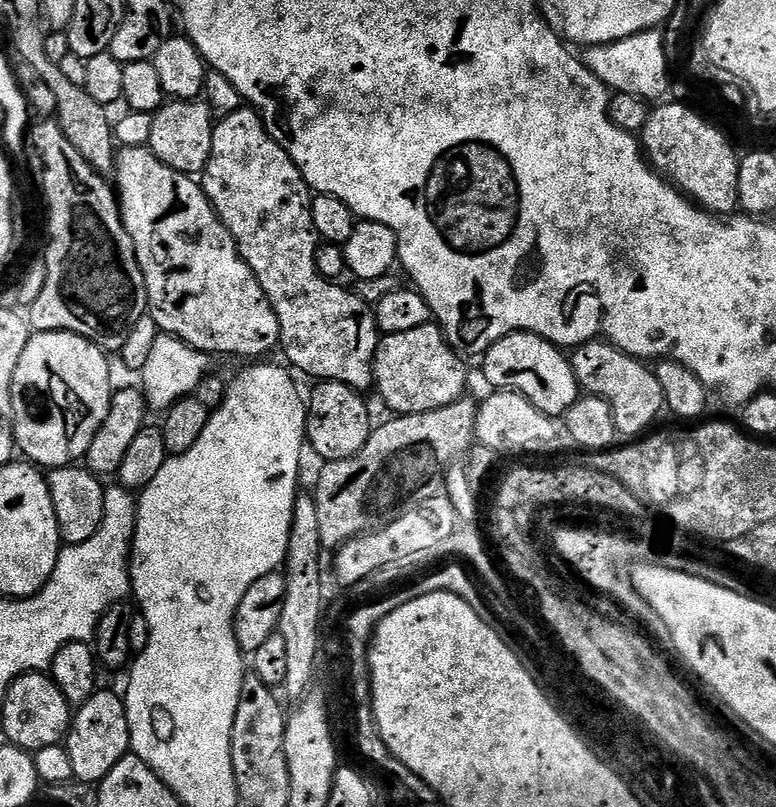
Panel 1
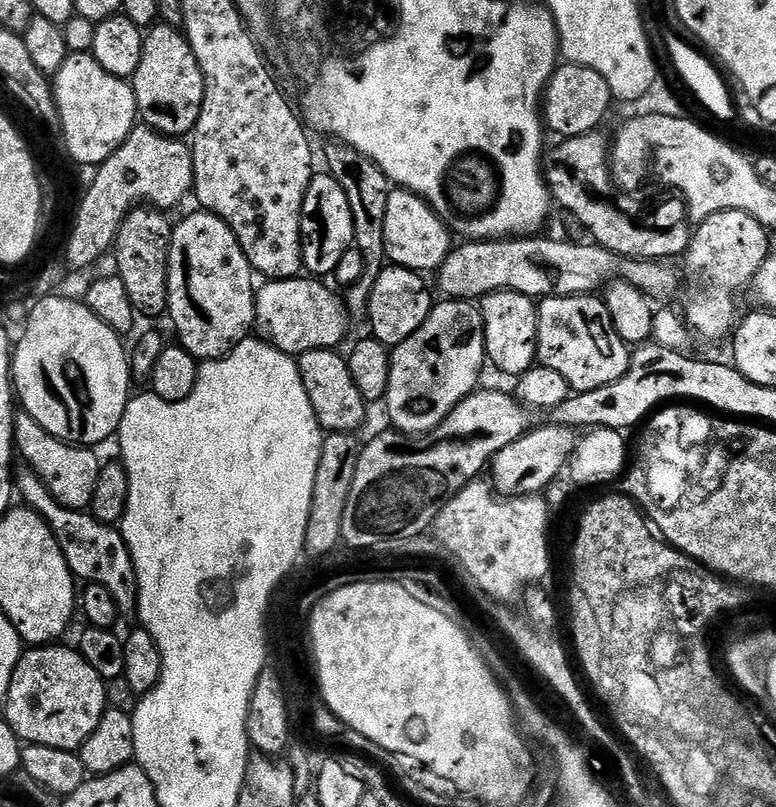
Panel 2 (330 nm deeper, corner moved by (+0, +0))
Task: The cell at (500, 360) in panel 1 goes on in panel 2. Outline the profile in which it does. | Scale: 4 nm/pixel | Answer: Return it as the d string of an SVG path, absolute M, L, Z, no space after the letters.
M492 292L478 304L478 316L484 329L487 359L508 376L519 378L537 363L538 304L533 297L517 292Z

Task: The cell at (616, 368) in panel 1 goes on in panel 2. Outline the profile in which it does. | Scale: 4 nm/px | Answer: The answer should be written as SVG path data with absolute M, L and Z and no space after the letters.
M596 294L543 297L538 304L536 354L543 367L558 370L566 378L573 393L598 390L598 386L618 382L632 361L629 345L614 330L610 310Z

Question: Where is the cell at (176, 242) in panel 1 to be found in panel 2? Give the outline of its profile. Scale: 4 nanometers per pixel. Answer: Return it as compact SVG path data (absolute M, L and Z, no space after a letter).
M316 278L268 280L256 294L256 324L263 339L287 356L299 358L310 350L336 350L348 336L350 313L345 301Z

